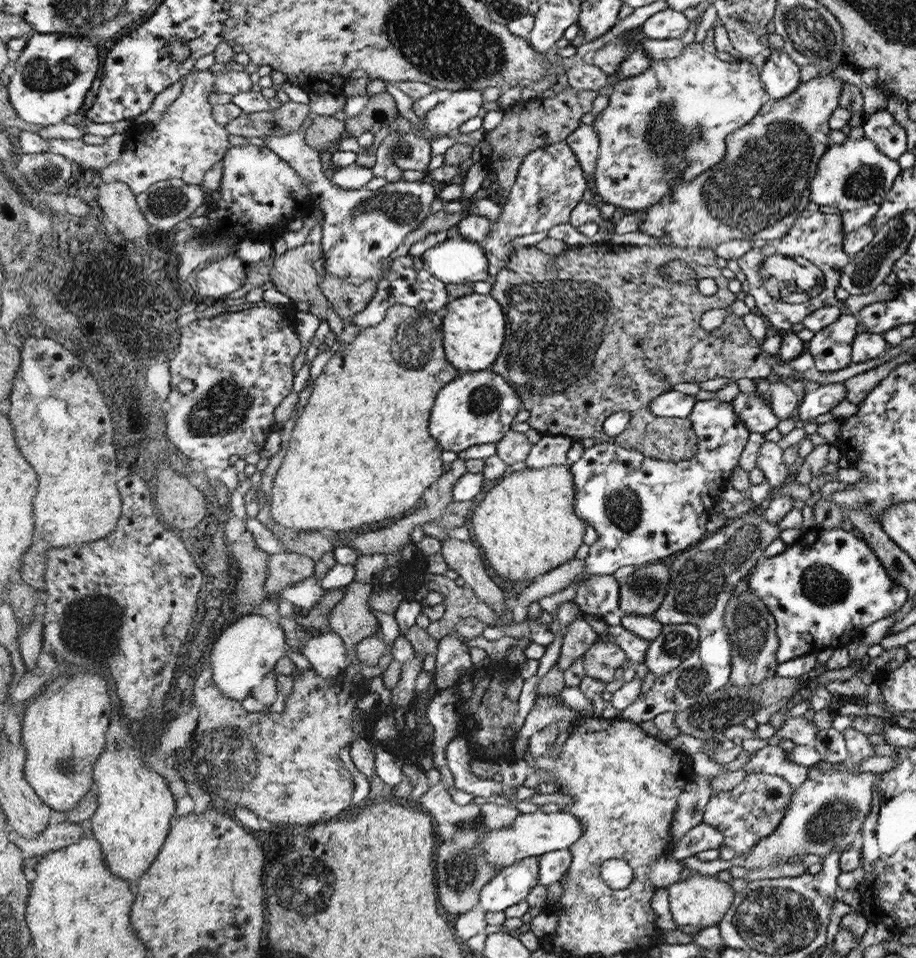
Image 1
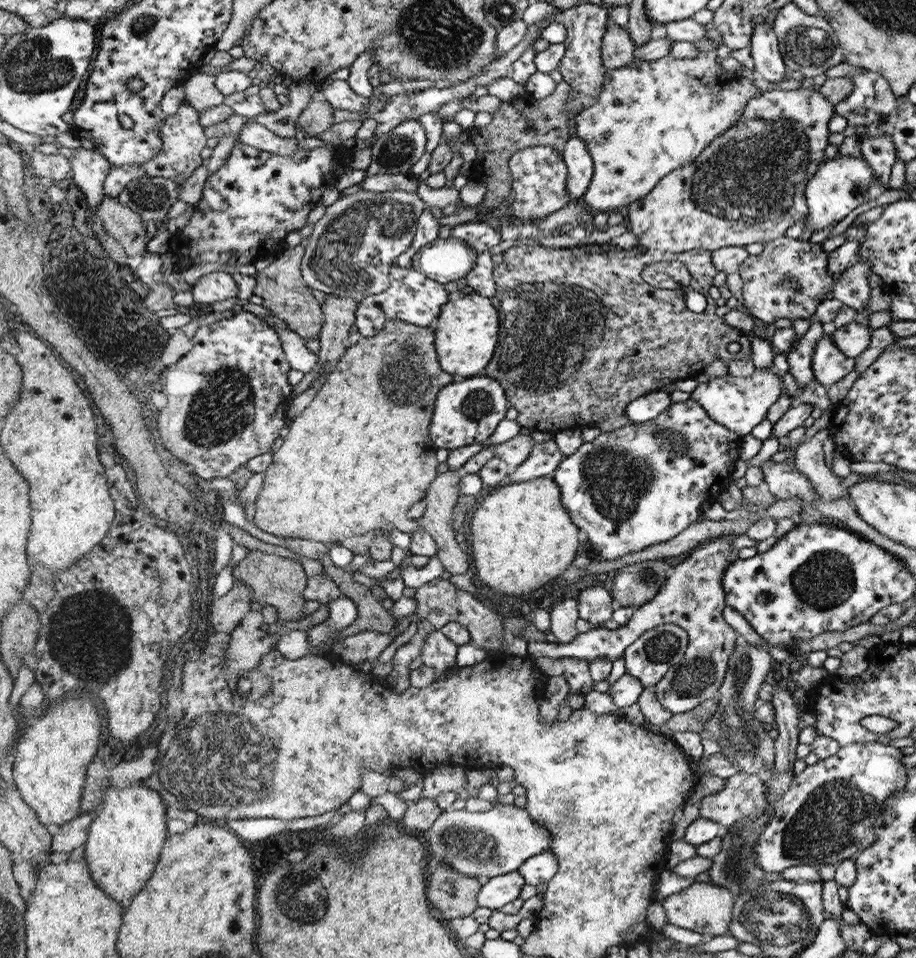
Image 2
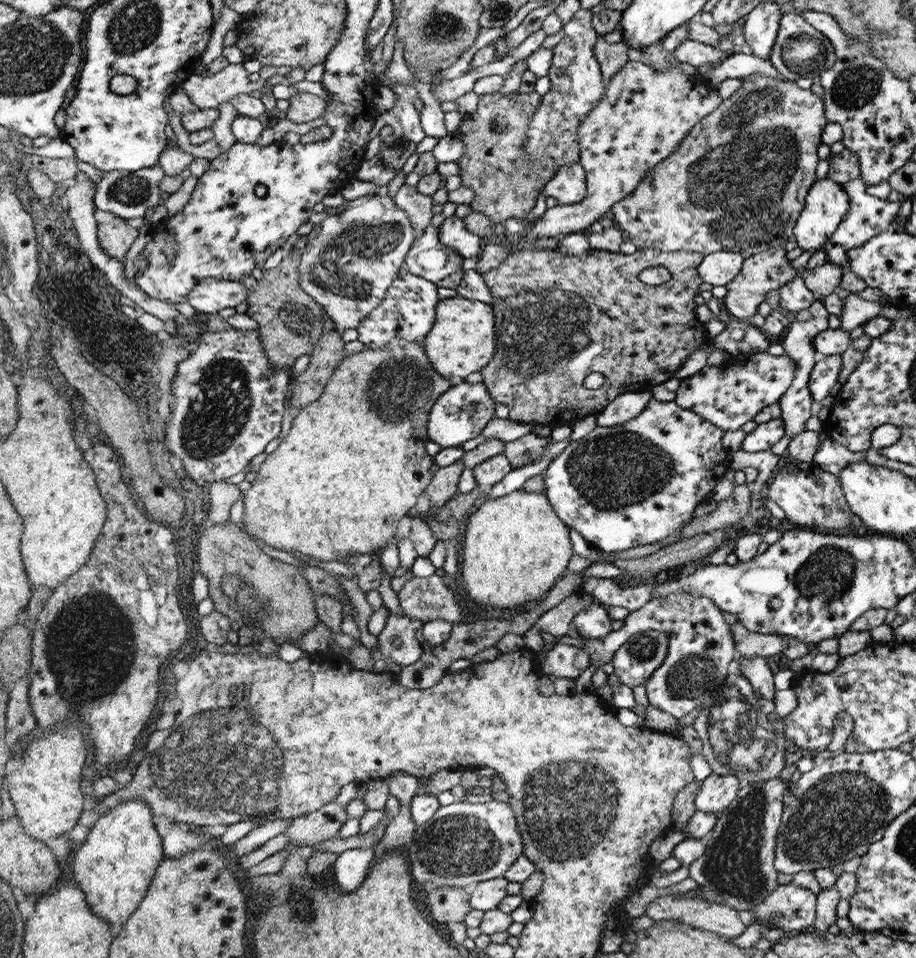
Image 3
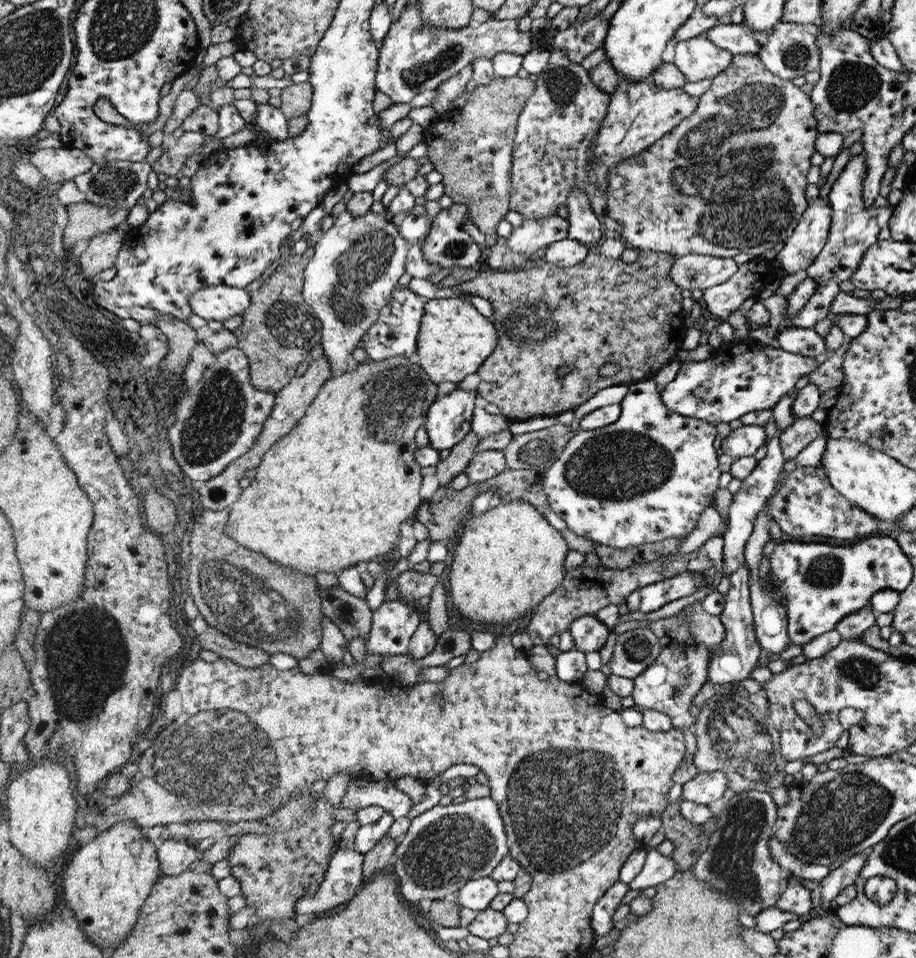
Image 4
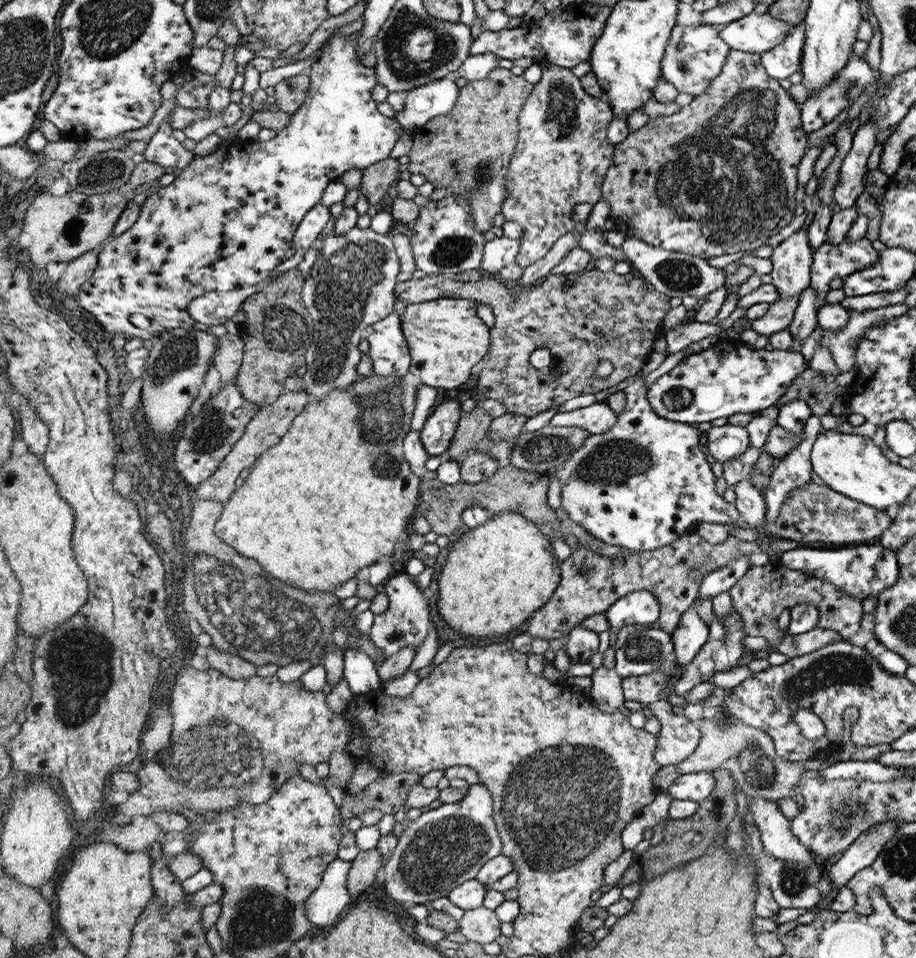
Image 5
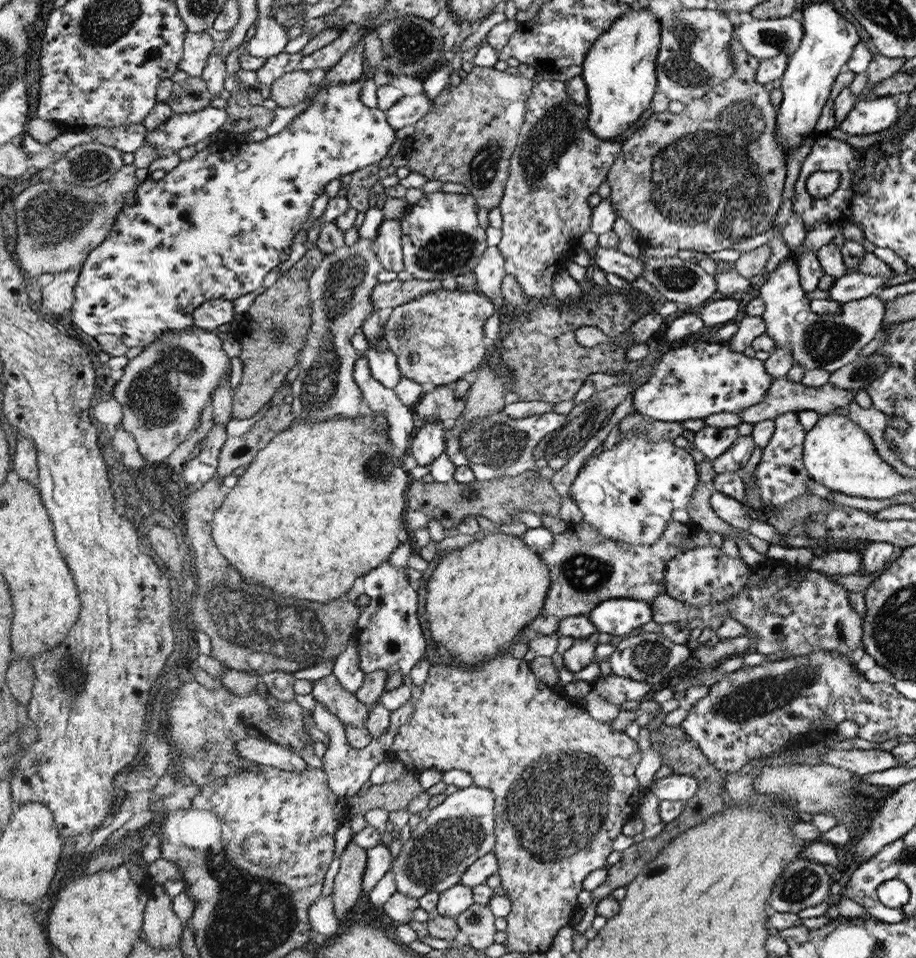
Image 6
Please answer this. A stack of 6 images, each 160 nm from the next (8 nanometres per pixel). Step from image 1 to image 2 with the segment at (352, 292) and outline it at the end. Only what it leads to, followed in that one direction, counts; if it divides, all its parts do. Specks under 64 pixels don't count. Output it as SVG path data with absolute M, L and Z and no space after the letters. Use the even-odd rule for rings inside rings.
M327 294L323 307L325 323L319 336L318 363L296 385L294 397L306 392L312 386L312 382L323 372L327 375L331 373L348 350L344 345L344 340L350 334L350 328L355 324L358 300Z

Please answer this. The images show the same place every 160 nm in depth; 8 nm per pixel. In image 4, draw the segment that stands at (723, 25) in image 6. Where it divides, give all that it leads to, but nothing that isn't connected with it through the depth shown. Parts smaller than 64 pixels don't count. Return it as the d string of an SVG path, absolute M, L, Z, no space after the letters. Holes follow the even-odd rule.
M705 34L678 41L674 48L673 63L684 74L686 82L714 78L726 71L734 54L720 48Z

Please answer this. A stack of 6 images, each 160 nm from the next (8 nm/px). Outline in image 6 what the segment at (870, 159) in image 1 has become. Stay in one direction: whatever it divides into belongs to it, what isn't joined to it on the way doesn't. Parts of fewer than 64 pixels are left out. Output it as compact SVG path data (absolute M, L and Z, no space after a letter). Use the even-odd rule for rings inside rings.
M798 251L785 258L775 271L767 275L766 283L759 289L759 298L764 302L765 311L761 314L766 325L766 334L775 342L776 349L790 347L792 349L792 359L794 364L802 365L804 371L812 369L827 368L833 371L838 368L847 367L853 363L860 354L860 351L882 331L882 324L886 318L886 302L880 300L875 294L860 300L852 300L848 303L842 303L836 316L824 317L820 313L812 310L805 292L800 285L800 276L798 276Z

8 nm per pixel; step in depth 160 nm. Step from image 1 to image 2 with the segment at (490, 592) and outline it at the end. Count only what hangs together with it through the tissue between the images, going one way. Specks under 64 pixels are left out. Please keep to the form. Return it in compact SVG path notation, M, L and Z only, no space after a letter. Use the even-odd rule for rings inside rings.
M446 471L440 473L438 479L432 482L428 488L428 494L424 497L426 502L426 510L423 517L419 520L421 528L426 529L426 532L434 538L437 551L436 556L441 560L443 567L451 572L451 574L466 574L468 572L468 554L458 545L456 538L457 533L452 526L453 510L456 507L458 498L460 498L459 484L462 477L462 471Z

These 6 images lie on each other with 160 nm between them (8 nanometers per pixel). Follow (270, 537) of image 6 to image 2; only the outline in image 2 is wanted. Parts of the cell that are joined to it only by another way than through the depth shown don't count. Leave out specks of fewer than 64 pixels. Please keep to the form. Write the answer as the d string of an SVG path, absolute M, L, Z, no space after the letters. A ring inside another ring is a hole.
M393 318L385 323L384 328L374 336L362 337L354 346L348 348L343 359L335 369L327 375L325 383L310 404L299 416L289 423L289 433L283 438L282 445L273 453L272 462L264 471L262 490L255 501L254 524L260 530L281 538L305 538L316 542L334 542L341 544L345 538L362 536L368 532L388 531L396 527L399 531L411 534L421 530L419 520L406 520L408 510L424 498L424 494L436 479L436 448L431 439L430 426L435 402L439 393L446 385L454 383L454 378L439 364L438 352L435 349L435 331L427 326L410 324L406 320Z

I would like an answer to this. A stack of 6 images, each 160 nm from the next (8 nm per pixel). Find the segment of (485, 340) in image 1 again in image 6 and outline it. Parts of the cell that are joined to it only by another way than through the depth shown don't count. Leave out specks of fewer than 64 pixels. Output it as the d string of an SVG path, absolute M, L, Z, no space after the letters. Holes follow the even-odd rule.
M445 288L395 306L386 318L383 338L396 355L397 365L406 378L418 384L430 382L434 387L450 385L481 366L486 354L484 322L492 314L494 304L478 291Z

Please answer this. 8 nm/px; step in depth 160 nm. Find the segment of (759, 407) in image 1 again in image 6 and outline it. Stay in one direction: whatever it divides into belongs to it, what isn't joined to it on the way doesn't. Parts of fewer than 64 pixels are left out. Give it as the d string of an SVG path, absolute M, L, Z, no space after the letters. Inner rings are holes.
M696 341L693 344L681 344L681 347L674 348L670 352L666 352L663 355L658 366L656 366L656 371L649 378L647 383L642 384L633 393L633 406L634 410L638 411L640 414L649 417L650 419L664 421L664 422L678 422L686 424L688 420L697 420L706 418L710 414L720 414L721 412L732 412L734 414L739 414L745 408L754 407L756 403L763 402L763 396L767 395L767 388L775 382L776 378L771 376L770 372L767 372L767 364L761 362L756 358L747 358L742 353L736 353L736 350L732 349L732 346L727 343L709 343L708 341Z

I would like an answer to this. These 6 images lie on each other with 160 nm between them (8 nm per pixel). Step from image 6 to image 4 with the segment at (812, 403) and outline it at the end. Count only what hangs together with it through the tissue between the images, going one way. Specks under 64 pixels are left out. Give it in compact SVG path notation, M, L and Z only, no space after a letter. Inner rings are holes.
M848 338L840 349L834 351L832 356L823 364L820 364L815 371L809 374L809 384L815 384L822 392L822 400L825 400L824 394L830 388L836 388L844 384L845 374L843 373L844 354L850 348L851 339Z

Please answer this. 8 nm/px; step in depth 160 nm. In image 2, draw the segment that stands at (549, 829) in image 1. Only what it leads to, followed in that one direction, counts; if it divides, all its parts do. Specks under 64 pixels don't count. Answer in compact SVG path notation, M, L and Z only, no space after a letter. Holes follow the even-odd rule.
M499 802L486 812L447 808L440 813L440 816L437 816L431 828L420 833L420 835L422 843L427 844L429 860L434 858L439 864L450 864L456 872L475 876L482 885L495 876L516 871L531 856L548 851L556 838L552 837L552 833L548 829L544 829L542 824L536 824L525 808L522 809L514 804L503 805Z

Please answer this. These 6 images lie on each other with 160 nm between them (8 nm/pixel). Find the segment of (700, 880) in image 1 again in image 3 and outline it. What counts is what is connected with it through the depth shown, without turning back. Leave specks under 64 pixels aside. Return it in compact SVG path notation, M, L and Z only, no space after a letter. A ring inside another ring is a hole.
M657 897L646 906L645 915L656 921L691 924L694 928L717 932L730 939L742 935L746 930L738 910L728 904L708 903L700 897Z

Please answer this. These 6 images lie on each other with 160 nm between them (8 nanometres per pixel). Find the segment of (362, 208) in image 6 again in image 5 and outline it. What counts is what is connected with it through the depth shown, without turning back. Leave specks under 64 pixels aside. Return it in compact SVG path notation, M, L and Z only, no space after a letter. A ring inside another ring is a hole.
M388 157L371 167L363 169L359 193L366 196L370 205L381 205L390 185L396 185L403 168L398 159Z

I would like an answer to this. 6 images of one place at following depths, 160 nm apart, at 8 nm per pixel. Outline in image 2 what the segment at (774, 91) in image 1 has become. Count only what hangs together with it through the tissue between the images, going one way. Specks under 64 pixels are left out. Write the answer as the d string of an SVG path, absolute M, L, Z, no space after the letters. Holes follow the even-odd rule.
M766 24L756 25L750 35L751 65L764 80L775 83L782 81L788 70L779 51L779 39L775 30Z

